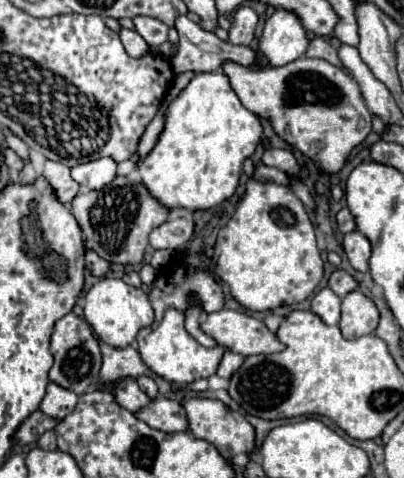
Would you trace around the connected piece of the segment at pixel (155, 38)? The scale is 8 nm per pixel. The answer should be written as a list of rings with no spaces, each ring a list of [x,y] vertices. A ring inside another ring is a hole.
[[[136,16],[134,20],[136,32],[150,44],[150,46],[160,46],[168,40],[168,26],[156,18],[150,16]]]

